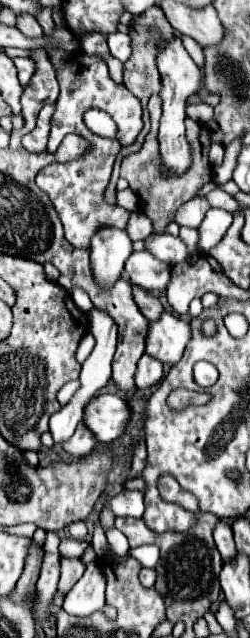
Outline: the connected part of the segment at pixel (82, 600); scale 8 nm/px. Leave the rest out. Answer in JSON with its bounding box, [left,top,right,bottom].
[63,563,116,619]

